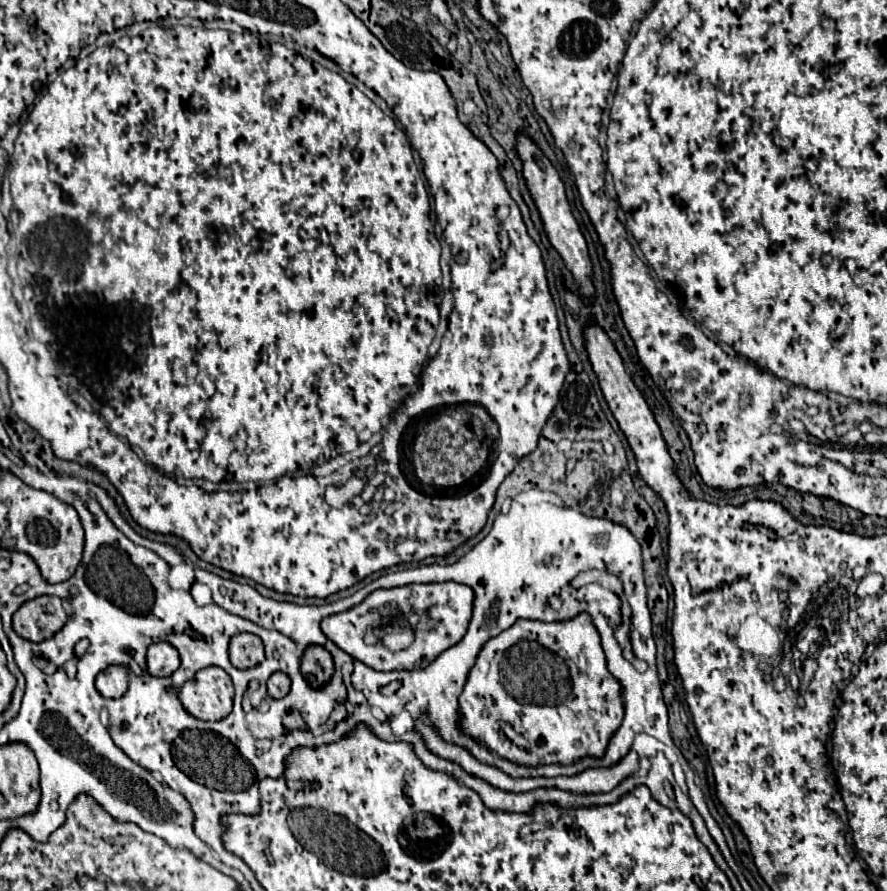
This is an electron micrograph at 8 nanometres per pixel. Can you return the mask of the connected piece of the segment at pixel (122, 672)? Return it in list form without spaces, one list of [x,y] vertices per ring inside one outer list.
[[[109,666],[97,674],[95,686],[105,698],[121,698],[127,692],[127,670],[123,666]]]

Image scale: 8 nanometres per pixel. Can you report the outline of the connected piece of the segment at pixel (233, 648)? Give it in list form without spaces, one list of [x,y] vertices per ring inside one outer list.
[[[247,632],[237,634],[231,638],[229,656],[231,656],[231,664],[235,668],[239,668],[239,670],[253,668],[265,660],[263,642],[255,634],[247,634]]]

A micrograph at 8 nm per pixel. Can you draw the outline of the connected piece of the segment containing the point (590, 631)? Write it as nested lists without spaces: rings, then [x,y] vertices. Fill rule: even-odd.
[[[581,612],[565,622],[517,620],[509,630],[487,640],[479,650],[463,694],[459,696],[459,730],[511,762],[549,762],[567,766],[585,756],[599,758],[605,754],[615,728],[619,728],[619,724],[623,722],[625,706],[621,694],[623,688],[619,680],[607,670],[601,636],[587,612]],[[521,640],[537,640],[545,648],[565,658],[573,680],[569,700],[559,706],[525,706],[503,690],[499,678],[499,662],[503,660],[505,650]],[[501,722],[507,722],[515,732],[523,734],[529,740],[533,754],[517,748],[501,730]]]

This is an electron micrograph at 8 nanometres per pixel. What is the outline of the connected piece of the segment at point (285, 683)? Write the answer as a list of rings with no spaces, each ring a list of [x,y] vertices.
[[[275,672],[267,680],[267,694],[271,698],[285,698],[289,694],[289,686],[291,686],[289,676],[283,674],[283,672]]]

